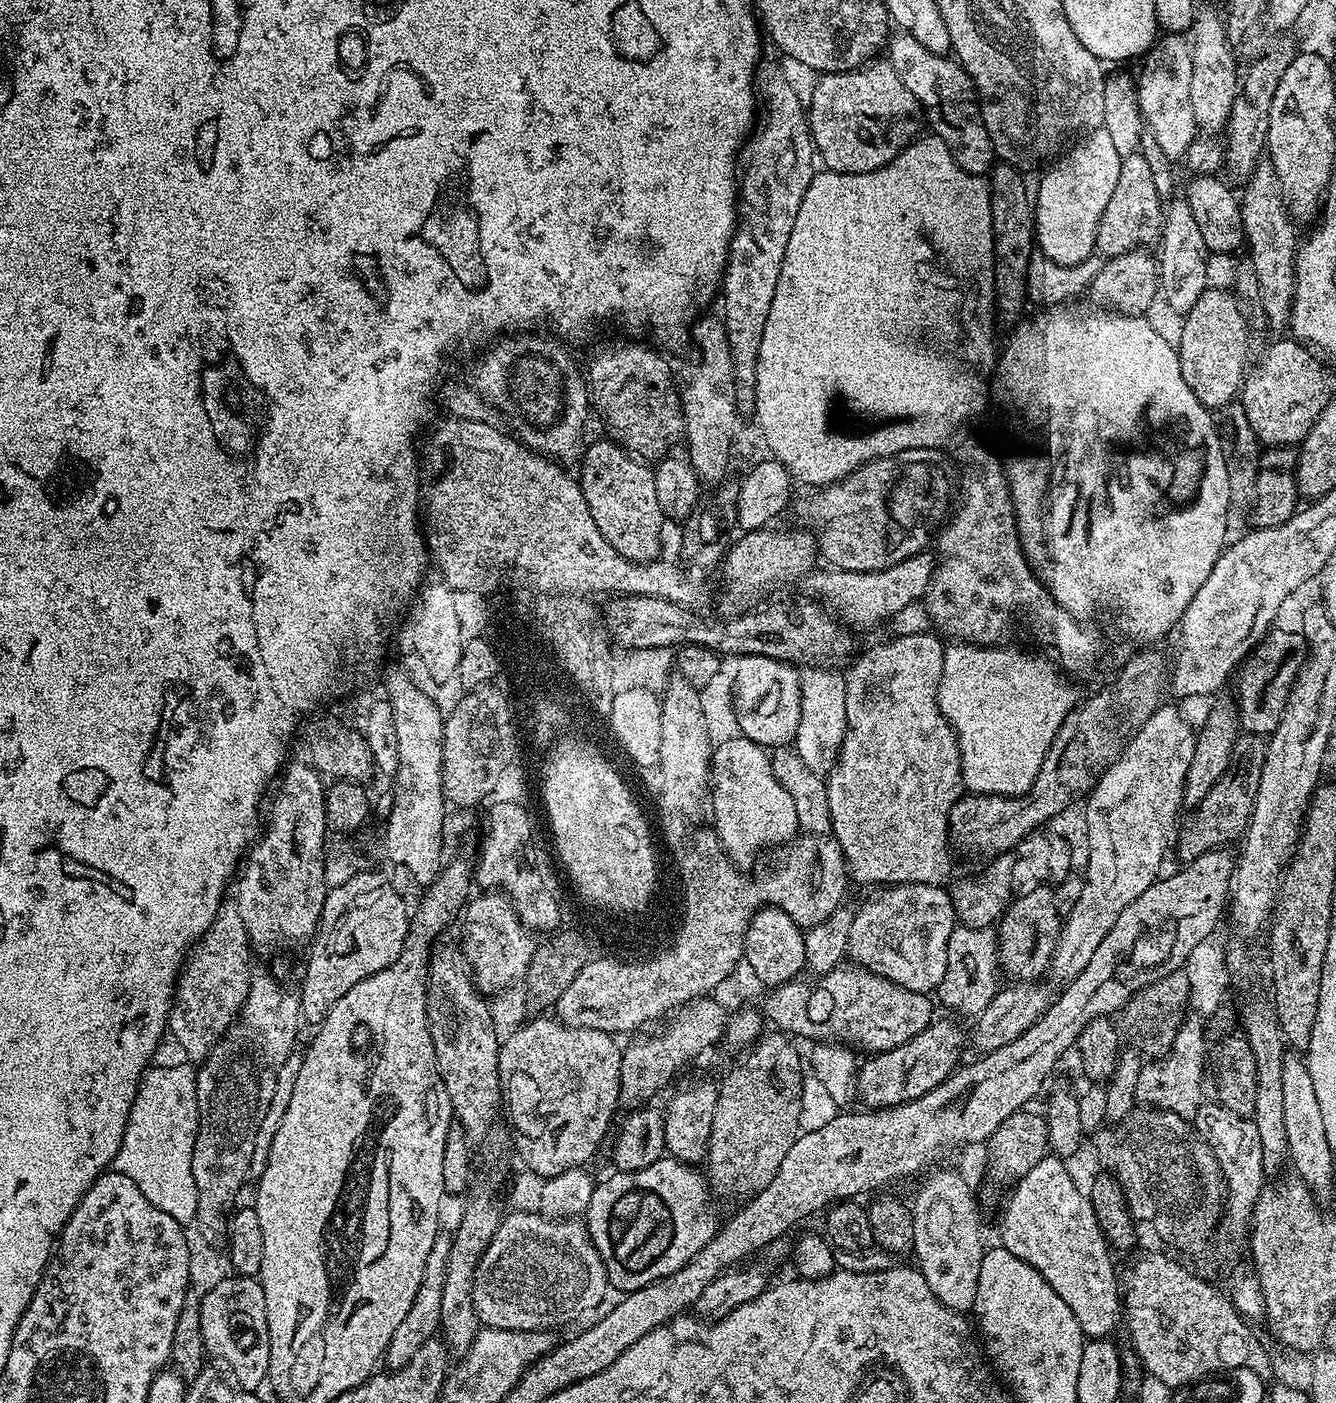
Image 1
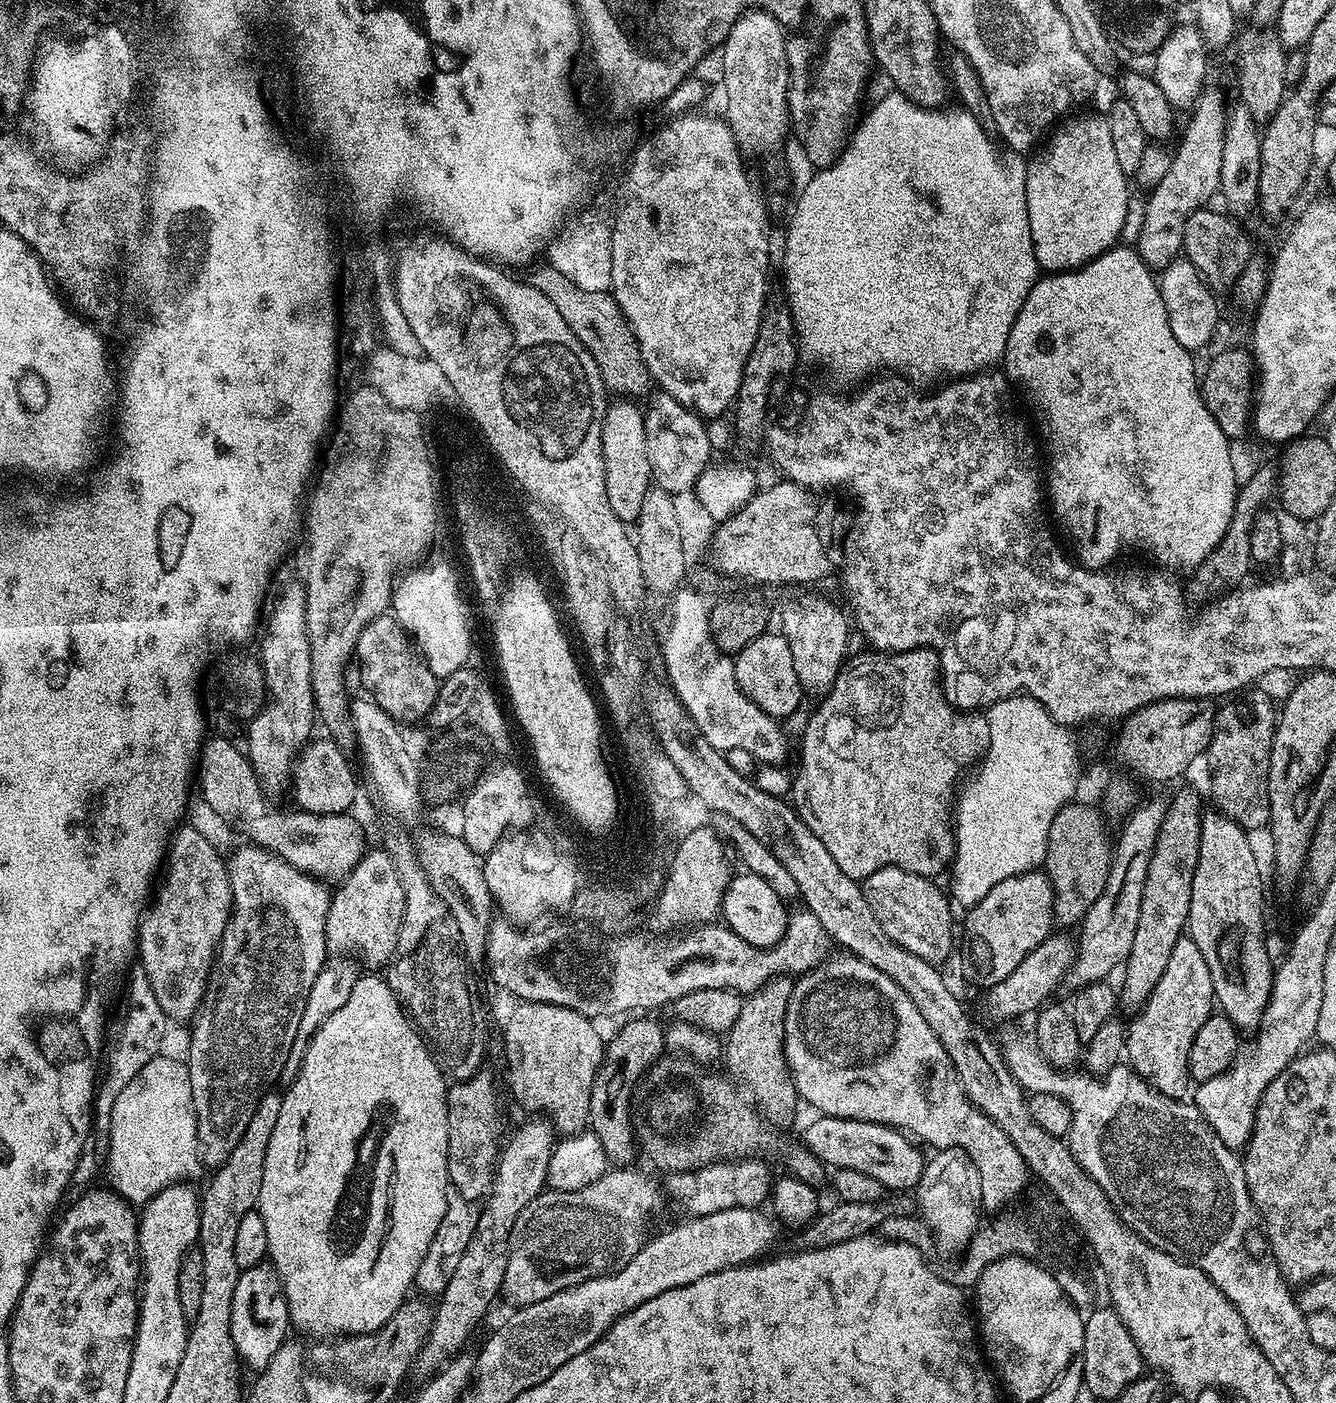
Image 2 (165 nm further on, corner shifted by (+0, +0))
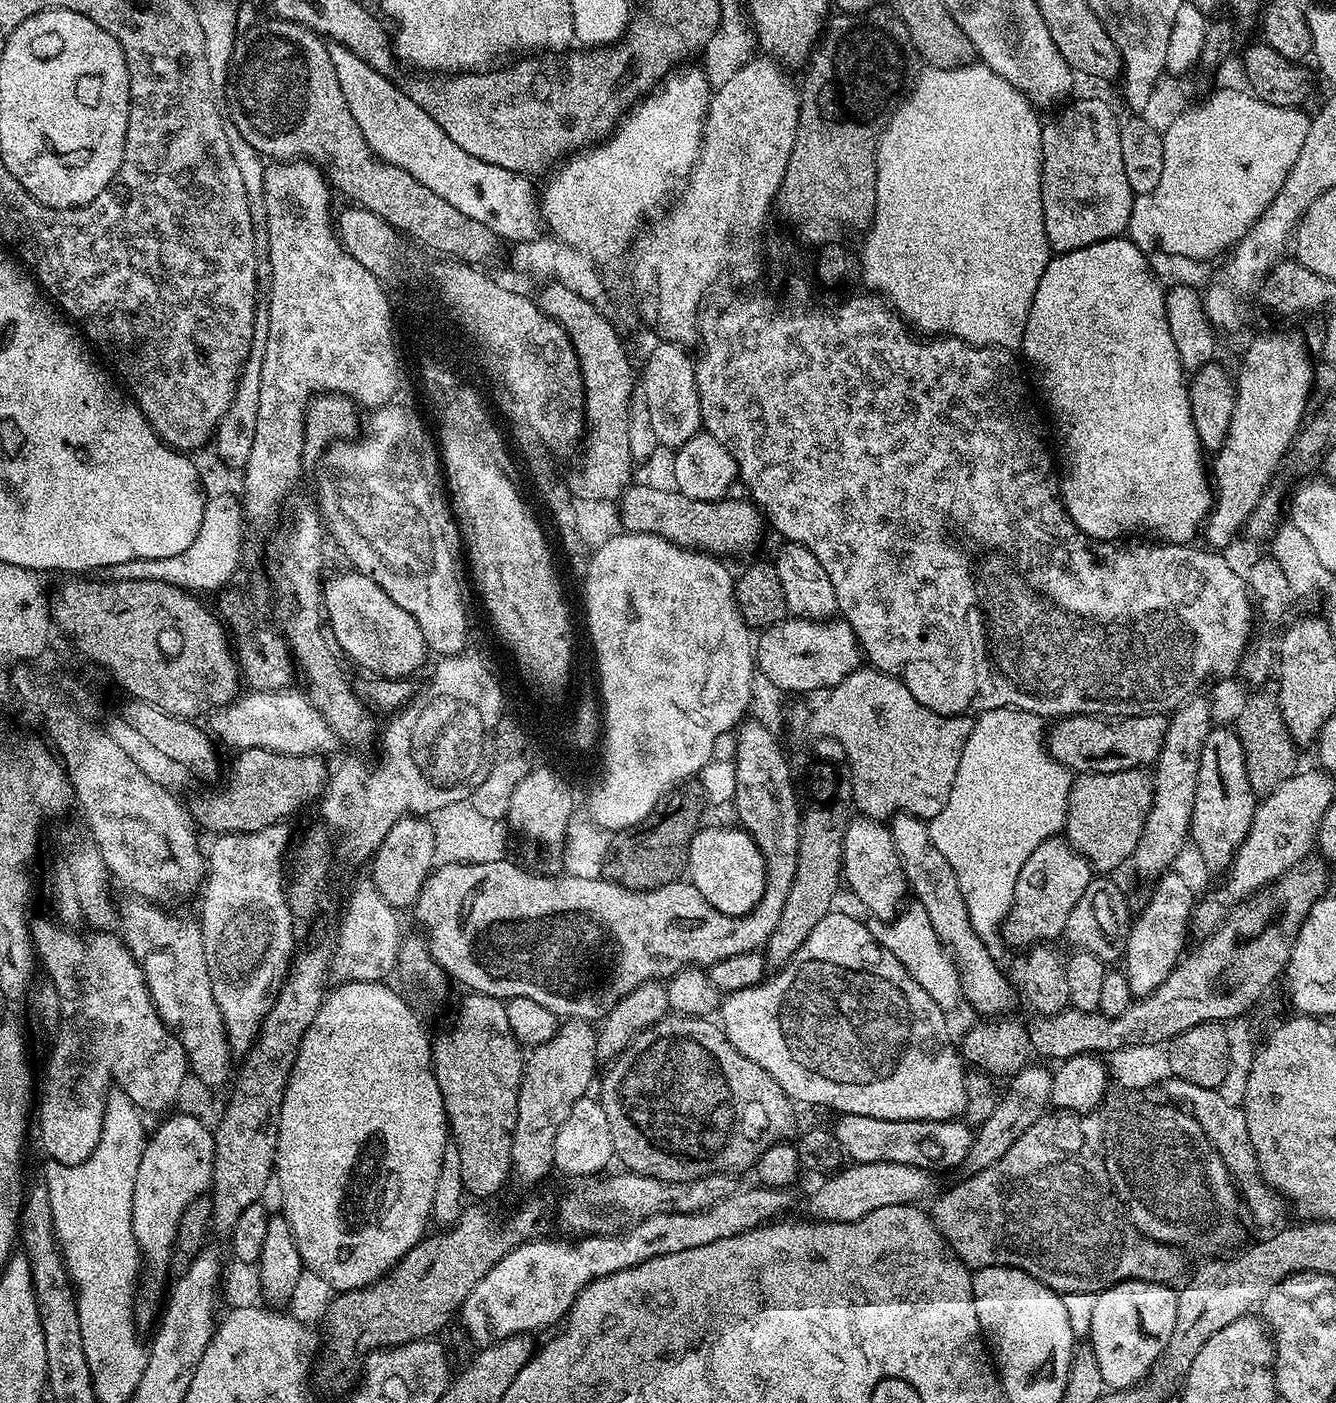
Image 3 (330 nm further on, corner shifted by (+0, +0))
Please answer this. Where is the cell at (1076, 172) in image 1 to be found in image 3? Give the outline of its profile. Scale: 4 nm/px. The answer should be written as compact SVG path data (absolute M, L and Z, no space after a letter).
M1082 98L1064 109L1054 120L1041 127L1043 154L1043 221L1048 244L1055 253L1081 249L1094 242L1117 239L1127 231L1133 208L1134 193L1130 190L1122 161L1120 120L1113 108L1100 98Z

